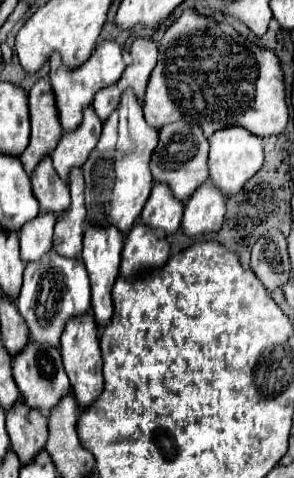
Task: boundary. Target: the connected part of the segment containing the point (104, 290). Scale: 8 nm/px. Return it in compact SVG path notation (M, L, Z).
M89 226L85 230L85 238L83 238L83 264L85 270L89 274L91 280L91 310L93 310L93 318L97 322L97 326L105 328L107 322L113 316L113 300L111 300L111 288L119 276L119 262L121 262L121 248L123 248L123 234L119 234L119 230L111 228L97 228L97 226Z

